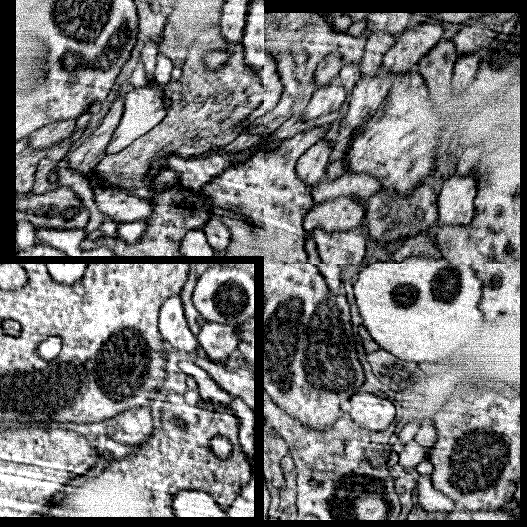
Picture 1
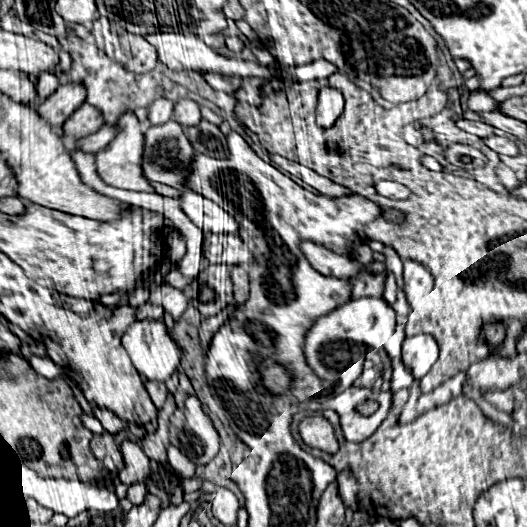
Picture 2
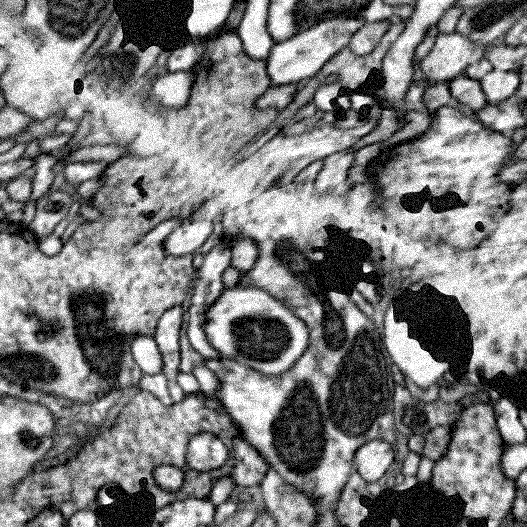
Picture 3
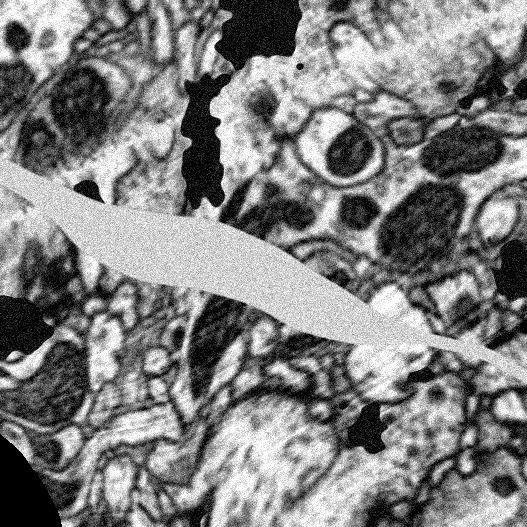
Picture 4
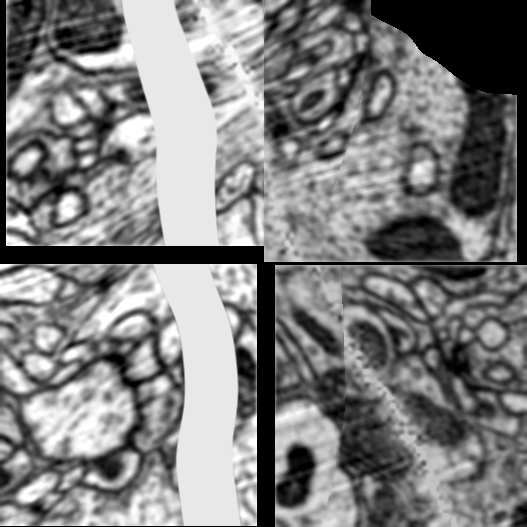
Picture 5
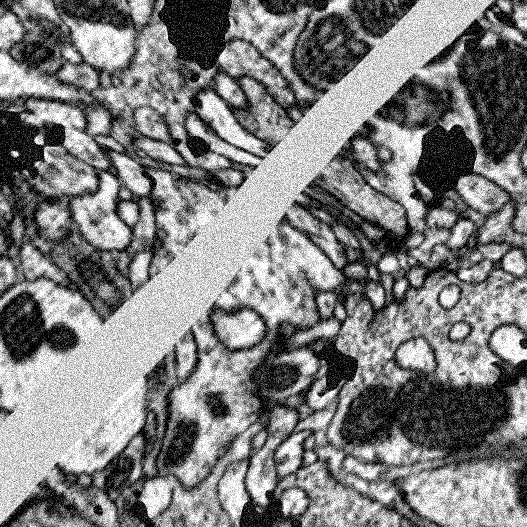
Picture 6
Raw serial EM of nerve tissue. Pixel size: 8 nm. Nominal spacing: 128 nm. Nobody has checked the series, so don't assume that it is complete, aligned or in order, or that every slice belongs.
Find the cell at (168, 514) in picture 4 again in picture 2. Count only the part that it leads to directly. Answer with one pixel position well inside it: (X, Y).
(95, 143)

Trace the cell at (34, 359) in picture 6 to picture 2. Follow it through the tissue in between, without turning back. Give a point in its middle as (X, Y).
(150, 350)

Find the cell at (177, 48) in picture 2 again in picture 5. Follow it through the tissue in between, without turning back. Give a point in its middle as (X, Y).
(32, 286)

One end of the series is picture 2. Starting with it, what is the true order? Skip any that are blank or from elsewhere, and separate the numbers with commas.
2, 4, 3, 5, 1, 6

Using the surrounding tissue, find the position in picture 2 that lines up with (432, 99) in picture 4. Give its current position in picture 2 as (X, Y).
(345, 459)

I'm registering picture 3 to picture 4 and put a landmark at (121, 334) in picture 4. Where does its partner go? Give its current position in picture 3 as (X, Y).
(294, 70)

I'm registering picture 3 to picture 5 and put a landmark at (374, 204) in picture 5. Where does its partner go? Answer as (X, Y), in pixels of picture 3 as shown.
(103, 318)

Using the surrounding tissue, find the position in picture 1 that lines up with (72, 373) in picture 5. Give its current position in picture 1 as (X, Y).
(365, 130)

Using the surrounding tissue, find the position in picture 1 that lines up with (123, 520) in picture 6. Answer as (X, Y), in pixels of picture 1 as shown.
(406, 412)

